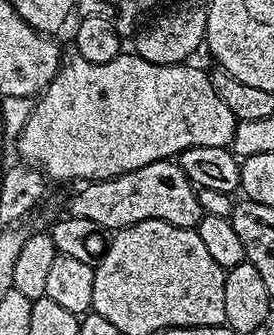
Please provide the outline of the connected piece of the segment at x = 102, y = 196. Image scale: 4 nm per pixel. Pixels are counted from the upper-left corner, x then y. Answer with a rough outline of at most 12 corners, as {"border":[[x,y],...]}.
{"border":[[170,159],[87,182],[69,214],[110,233],[197,228],[198,192]]}

